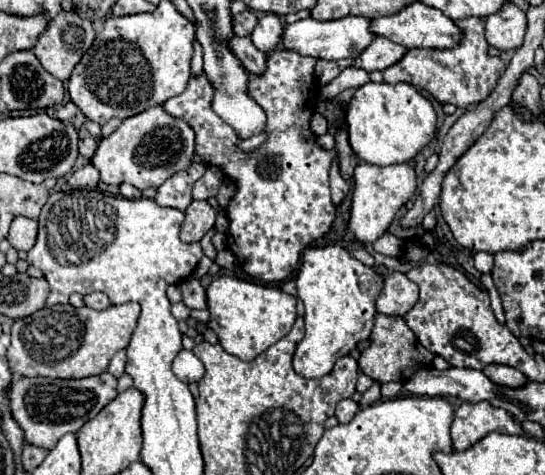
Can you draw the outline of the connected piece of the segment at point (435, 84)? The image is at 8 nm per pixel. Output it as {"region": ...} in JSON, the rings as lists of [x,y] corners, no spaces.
{"region":[[[467,17],[457,21],[463,31],[463,41],[455,49],[409,49],[401,61],[383,71],[387,83],[409,83],[429,91],[439,103],[453,103],[455,107],[467,107],[481,103],[495,89],[499,77],[505,73],[505,63],[499,57],[489,57],[489,43],[485,39],[485,25],[479,17]]]}

